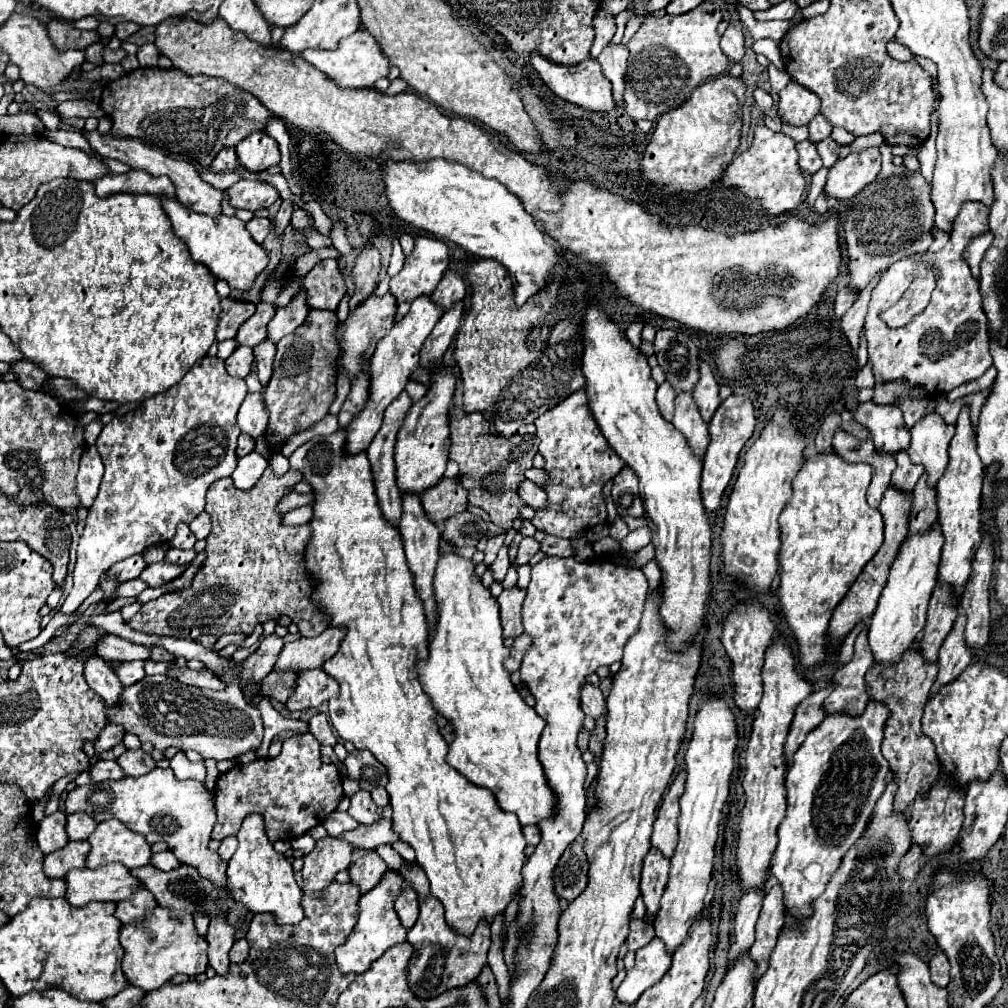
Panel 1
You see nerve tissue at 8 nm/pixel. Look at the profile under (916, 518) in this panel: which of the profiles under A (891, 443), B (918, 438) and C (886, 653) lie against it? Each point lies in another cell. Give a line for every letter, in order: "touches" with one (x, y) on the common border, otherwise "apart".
A: apart
B: touches (926, 481)
C: touches (924, 531)

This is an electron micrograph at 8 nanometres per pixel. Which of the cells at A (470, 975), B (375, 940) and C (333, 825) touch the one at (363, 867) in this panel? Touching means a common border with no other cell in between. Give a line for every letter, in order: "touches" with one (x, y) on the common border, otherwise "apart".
A: touches (382, 859)
B: touches (377, 883)
C: apart

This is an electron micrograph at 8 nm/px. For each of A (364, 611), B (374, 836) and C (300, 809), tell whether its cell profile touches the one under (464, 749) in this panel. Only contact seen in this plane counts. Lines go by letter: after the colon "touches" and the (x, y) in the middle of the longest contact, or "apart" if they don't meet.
A: touches (480, 786)
B: apart
C: apart

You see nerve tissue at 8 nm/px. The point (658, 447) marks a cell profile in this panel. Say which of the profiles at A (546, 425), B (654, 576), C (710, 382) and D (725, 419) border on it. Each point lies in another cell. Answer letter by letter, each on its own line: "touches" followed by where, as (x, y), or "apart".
A: touches (600, 428)
B: touches (660, 573)
C: apart
D: touches (700, 483)

